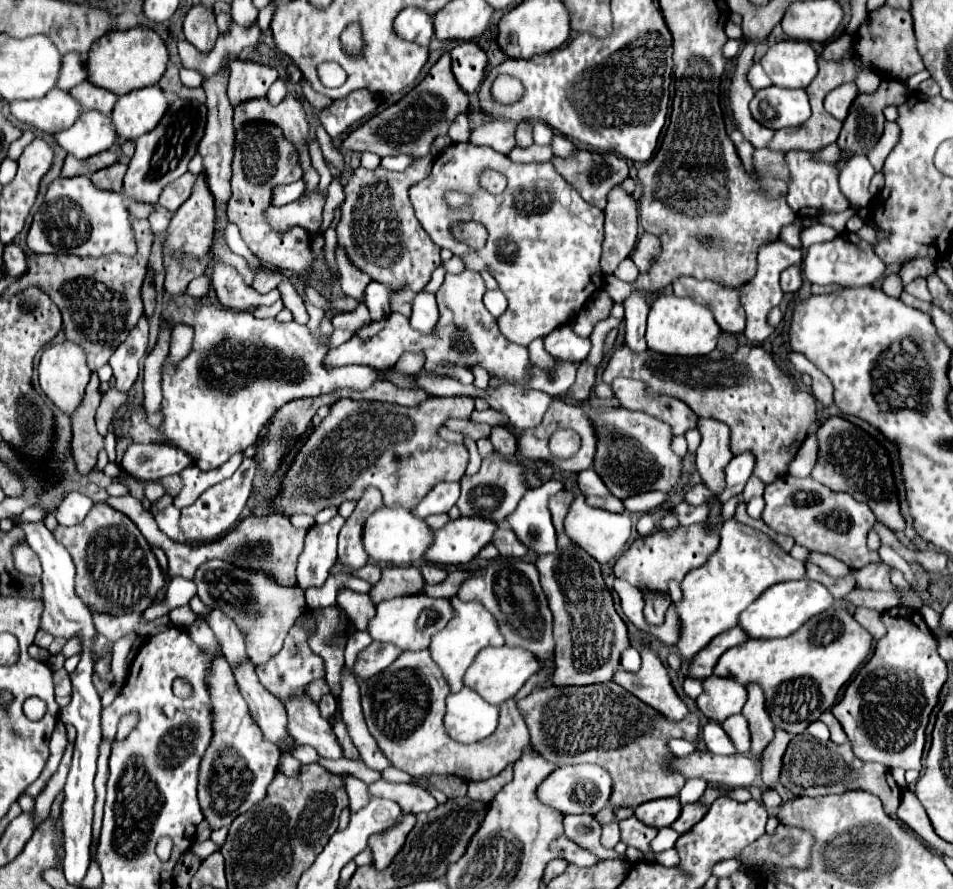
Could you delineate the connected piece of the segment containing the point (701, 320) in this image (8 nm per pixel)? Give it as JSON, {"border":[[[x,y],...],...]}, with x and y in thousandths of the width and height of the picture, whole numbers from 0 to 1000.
{"border":[[[694,330],[683,343],[679,359],[679,388],[687,397],[712,399],[712,402],[742,399],[752,390],[754,375],[757,370],[750,363],[746,350],[738,343],[727,341],[725,336],[715,336],[706,330]]]}

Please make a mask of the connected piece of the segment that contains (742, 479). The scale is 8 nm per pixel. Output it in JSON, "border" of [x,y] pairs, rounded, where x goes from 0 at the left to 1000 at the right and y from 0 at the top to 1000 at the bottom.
{"border":[[[778,510],[778,512],[771,512],[765,523],[761,525],[761,550],[757,552],[757,557],[752,557],[752,561],[757,566],[765,564],[767,559],[771,557],[778,557],[784,539],[788,537],[790,532],[790,523],[792,523],[792,516],[788,510]]]}

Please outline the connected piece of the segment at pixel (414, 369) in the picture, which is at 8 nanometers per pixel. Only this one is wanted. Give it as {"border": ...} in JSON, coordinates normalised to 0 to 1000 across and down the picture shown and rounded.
{"border":[[[425,397],[417,408],[414,408],[414,417],[419,420],[427,420],[427,422],[435,422],[444,415],[444,402],[435,399],[435,397]]]}

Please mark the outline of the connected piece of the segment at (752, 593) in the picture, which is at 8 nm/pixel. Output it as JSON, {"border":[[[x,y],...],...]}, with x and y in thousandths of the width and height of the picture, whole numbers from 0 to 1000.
{"border":[[[771,584],[761,586],[757,593],[754,618],[746,624],[746,629],[740,636],[723,642],[715,654],[717,672],[710,678],[706,678],[715,705],[710,732],[721,744],[725,744],[725,739],[733,730],[738,730],[748,717],[771,705],[775,701],[775,690],[784,685],[805,660],[843,649],[845,633],[822,622],[822,618],[807,609],[803,600],[778,591]]]}

